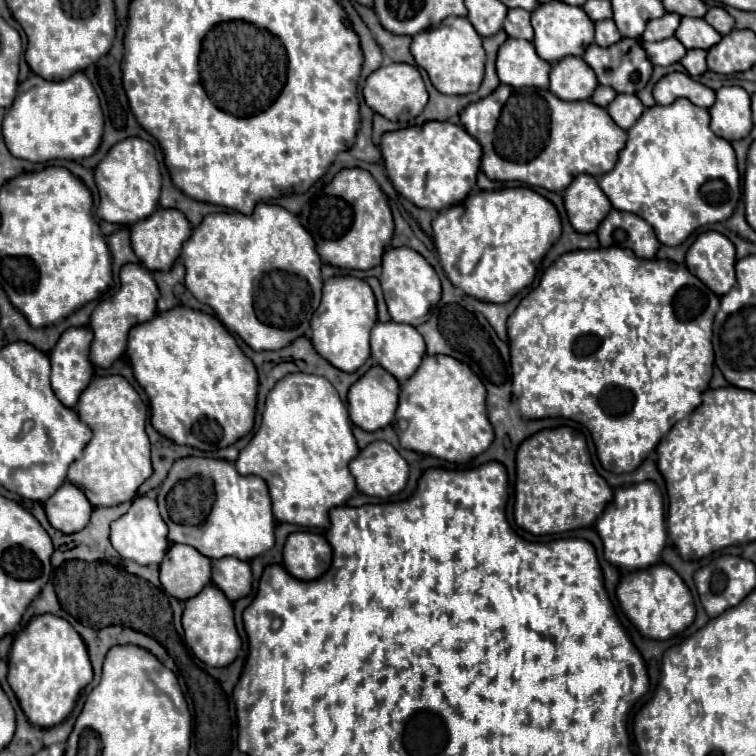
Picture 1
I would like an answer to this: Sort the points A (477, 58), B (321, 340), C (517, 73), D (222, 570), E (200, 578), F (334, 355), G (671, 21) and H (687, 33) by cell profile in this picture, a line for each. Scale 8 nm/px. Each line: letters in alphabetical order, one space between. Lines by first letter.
A
B F
C
D
E
G
H

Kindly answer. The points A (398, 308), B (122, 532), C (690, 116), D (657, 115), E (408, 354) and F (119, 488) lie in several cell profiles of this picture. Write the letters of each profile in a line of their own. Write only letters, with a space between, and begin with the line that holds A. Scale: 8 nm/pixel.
A
B
C D
E
F

